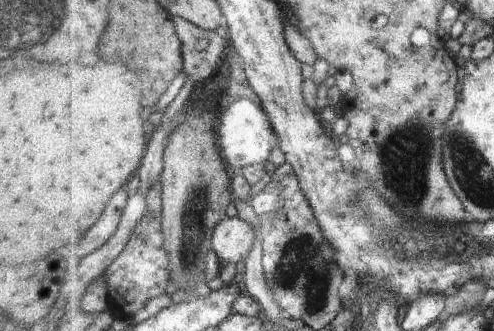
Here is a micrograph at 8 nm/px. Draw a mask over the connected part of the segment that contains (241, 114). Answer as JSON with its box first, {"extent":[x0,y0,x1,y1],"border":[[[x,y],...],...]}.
{"extent":[219,99,280,170],"border":[[[238,99],[219,115],[220,146],[228,165],[235,170],[269,162],[271,154],[280,147],[280,135],[273,124],[272,115],[262,104],[253,100]]]}

